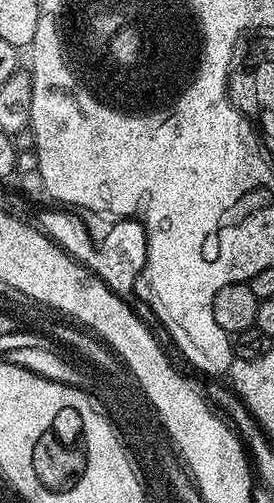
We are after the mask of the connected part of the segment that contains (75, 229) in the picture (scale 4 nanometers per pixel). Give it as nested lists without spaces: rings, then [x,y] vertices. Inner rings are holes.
[[[46,210],[39,214],[37,225],[56,245],[67,251],[69,257],[89,269],[101,282],[120,297],[127,297],[138,272],[147,267],[148,234],[139,219],[117,219],[104,238],[104,250],[98,248],[87,226],[70,210]]]

